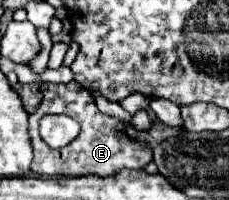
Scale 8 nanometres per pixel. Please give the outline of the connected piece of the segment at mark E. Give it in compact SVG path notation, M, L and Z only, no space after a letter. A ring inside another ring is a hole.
M74 80L68 84L42 84L42 104L34 114L30 114L30 140L34 148L34 160L32 160L32 172L54 178L54 176L112 176L124 168L142 170L152 160L152 150L158 146L158 142L166 140L166 124L158 118L152 120L152 126L148 130L136 130L128 122L120 122L114 116L102 114L88 90L82 90ZM44 114L66 114L80 122L80 134L74 138L66 148L52 150L48 148L40 134L38 134L38 120Z

